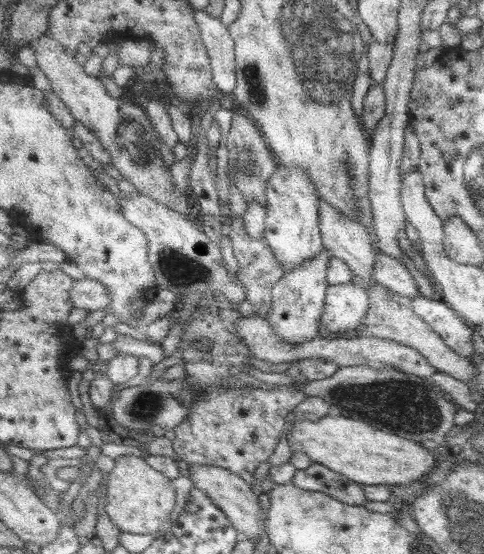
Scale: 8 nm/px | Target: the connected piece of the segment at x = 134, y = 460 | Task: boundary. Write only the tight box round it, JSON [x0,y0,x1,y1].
[104,456,177,534]

